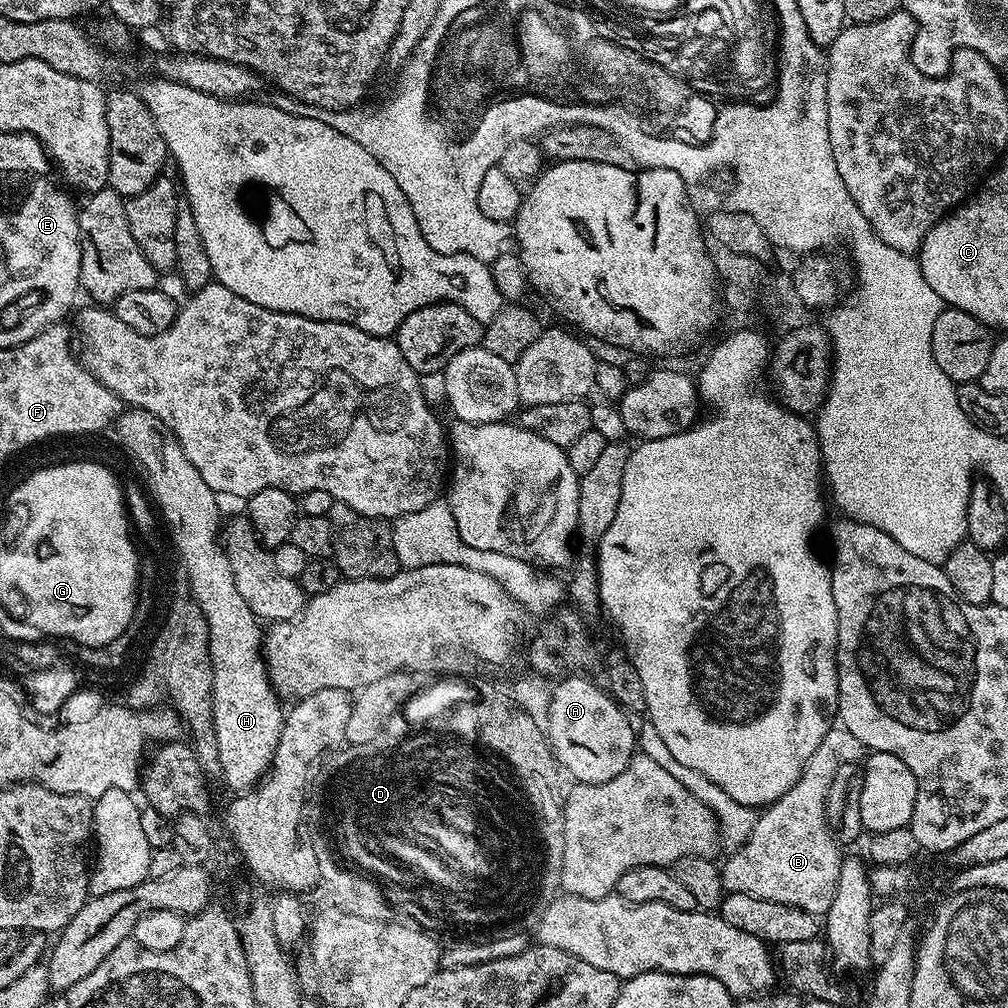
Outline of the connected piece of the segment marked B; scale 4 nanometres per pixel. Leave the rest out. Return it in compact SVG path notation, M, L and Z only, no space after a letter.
M833 726L818 750L810 754L798 782L757 815L750 838L729 855L732 857L728 861L723 861L720 877L725 893L754 894L754 898L766 898L766 902L798 906L798 910L806 910L817 918L828 913L834 890L838 890L842 848L826 818L826 798L838 769L863 761L865 756L862 742L850 730Z

